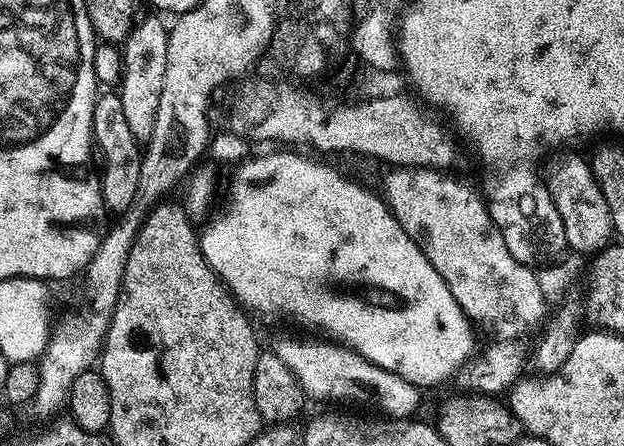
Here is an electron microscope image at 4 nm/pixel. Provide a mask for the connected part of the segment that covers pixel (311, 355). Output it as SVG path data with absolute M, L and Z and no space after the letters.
M288 340L275 347L274 352L297 376L303 395L314 400L352 400L362 404L378 406L379 415L392 420L406 420L413 414L420 402L419 387L404 380L401 373L382 369L377 363L357 354L353 349L332 342L302 342Z

